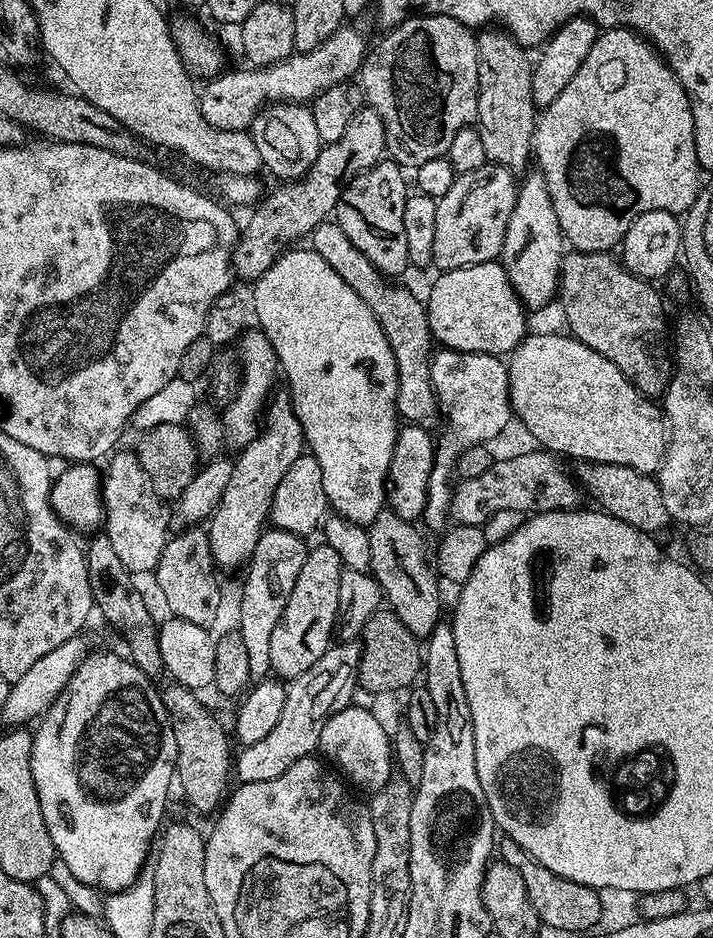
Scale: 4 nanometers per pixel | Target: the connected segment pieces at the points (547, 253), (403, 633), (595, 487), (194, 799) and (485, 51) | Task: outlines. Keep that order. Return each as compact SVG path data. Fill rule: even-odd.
M532 170L523 179L516 189L514 214L510 214L510 226L506 226L506 238L498 260L503 264L521 304L532 310L546 307L551 300L553 303L557 295L566 241L558 226L558 214L554 214L554 202L550 202L546 178L540 171Z
M382 606L377 612L370 614L362 633L362 649L358 684L366 690L370 690L374 694L396 692L399 688L411 689L417 683L422 672L421 641L414 634L410 634L410 630L406 630L406 626L402 626L398 614L394 614L391 608Z
M581 463L575 479L581 489L588 492L597 500L603 511L609 512L614 518L634 526L634 530L642 530L649 534L657 534L670 524L670 517L666 510L666 502L662 499L662 490L656 482L655 475L639 472L630 466L617 464L589 464Z
M172 682L161 689L161 700L174 730L174 746L176 747L175 779L178 788L184 791L184 800L196 812L215 813L225 801L230 790L228 775L234 772L234 756L228 746L230 736L220 725L220 720L199 700L193 689L182 687Z
M496 26L485 27L476 36L476 45L478 46L478 90L476 91L478 110L475 123L482 134L482 146L486 150L486 158L498 166L506 166L506 170L510 170L513 174L523 173L529 167L528 160L530 164L534 156L534 137L538 119L538 109L532 103L530 90L533 57L531 55L528 57L529 49L525 45L515 40L509 32Z

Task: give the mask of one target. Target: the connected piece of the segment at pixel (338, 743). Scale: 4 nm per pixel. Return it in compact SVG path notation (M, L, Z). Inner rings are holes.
M353 706L333 712L325 722L325 725L322 726L318 747L321 753L324 751L322 753L323 759L329 765L335 766L338 769L339 775L345 781L351 782L353 785L356 783L358 787L365 788L365 793L368 794L377 792L382 786L386 786L386 782L391 780L394 775L390 732L389 729L384 729L383 722L374 713L375 711L372 708L355 708Z

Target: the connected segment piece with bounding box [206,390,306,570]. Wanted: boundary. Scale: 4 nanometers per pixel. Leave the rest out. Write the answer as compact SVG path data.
M280 390L280 393L277 391L267 401L262 412L262 423L259 425L257 436L248 444L243 445L239 452L240 457L235 457L232 466L230 483L226 486L226 490L222 490L222 498L218 502L218 506L206 521L212 563L220 570L223 570L223 568L243 569L247 565L248 560L252 557L252 551L258 542L260 533L265 531L266 523L269 521L272 495L274 490L278 488L278 482L282 480L286 470L290 470L290 466L294 466L294 458L305 455L304 431L294 414L292 397L288 395L287 391Z

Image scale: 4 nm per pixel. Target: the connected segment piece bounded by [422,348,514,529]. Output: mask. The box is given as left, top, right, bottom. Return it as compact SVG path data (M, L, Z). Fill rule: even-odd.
M440 348L433 355L430 378L436 391L439 415L448 425L438 436L435 445L436 462L430 472L428 497L426 498L423 523L443 529L444 519L452 511L452 489L456 463L460 452L475 444L488 444L513 419L512 403L508 393L508 366L501 357L477 352L459 352L453 348Z

